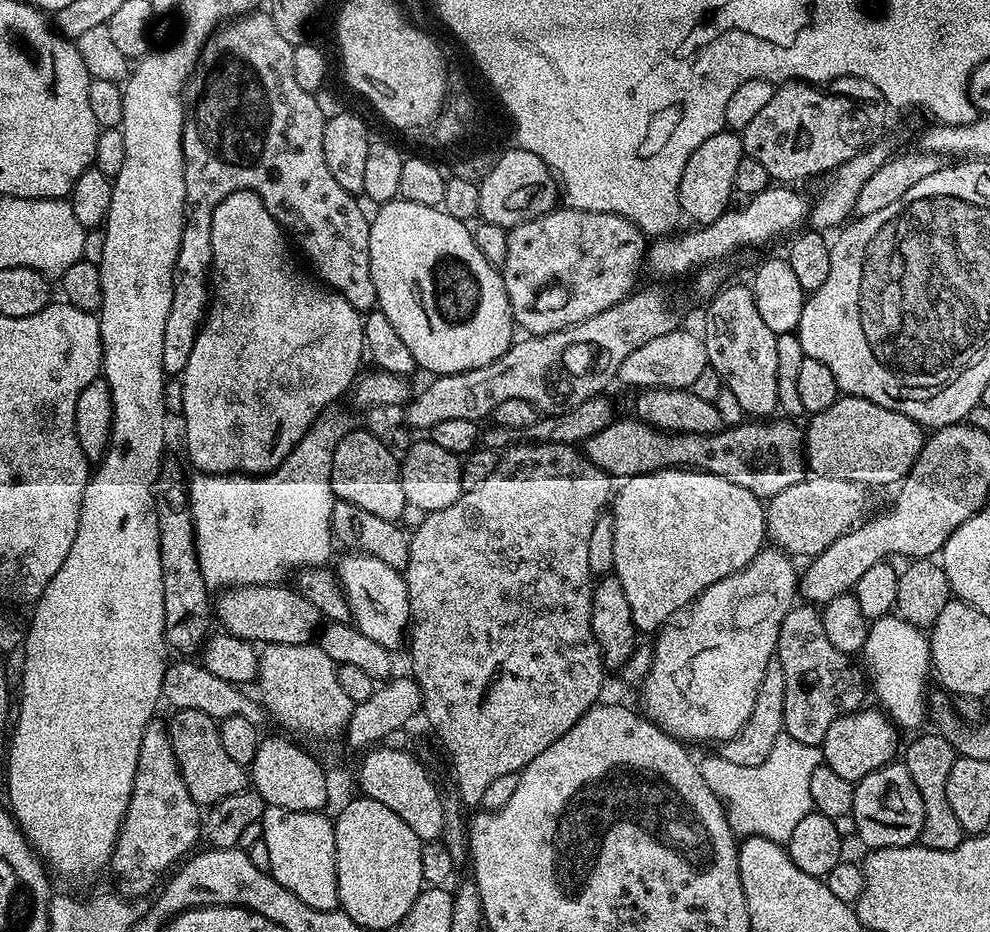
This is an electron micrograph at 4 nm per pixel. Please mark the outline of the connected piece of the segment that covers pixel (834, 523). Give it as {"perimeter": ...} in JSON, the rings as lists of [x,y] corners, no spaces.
{"perimeter":[[[809,475],[794,486],[786,486],[782,494],[774,494],[767,501],[764,510],[766,536],[775,547],[788,553],[793,558],[811,558],[822,554],[830,542],[842,538],[851,528],[857,527],[865,519],[864,511],[868,508],[869,489],[858,482],[846,482],[842,478],[826,478],[825,476]]]}

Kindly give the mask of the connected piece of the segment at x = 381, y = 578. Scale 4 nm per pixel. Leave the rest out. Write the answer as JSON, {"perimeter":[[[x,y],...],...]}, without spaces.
{"perimeter":[[[344,554],[340,565],[335,565],[336,577],[344,588],[344,596],[352,611],[351,623],[366,638],[374,638],[378,646],[389,650],[403,645],[406,633],[410,628],[412,611],[408,587],[404,581],[401,569],[386,566],[386,562],[378,562],[378,558],[363,554]]]}

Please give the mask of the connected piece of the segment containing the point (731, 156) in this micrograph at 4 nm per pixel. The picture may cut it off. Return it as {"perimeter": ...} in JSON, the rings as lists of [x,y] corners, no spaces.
{"perimeter":[[[725,130],[714,134],[714,138],[706,138],[694,154],[690,154],[690,162],[686,162],[686,170],[682,170],[680,183],[680,210],[697,225],[703,226],[714,222],[723,212],[729,211],[728,199],[734,196],[734,174],[738,171],[738,162],[745,156],[743,139],[735,131]]]}

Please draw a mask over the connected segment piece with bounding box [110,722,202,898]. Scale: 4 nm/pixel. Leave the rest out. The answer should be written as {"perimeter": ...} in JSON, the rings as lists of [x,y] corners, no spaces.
{"perimeter":[[[153,722],[142,734],[134,790],[110,861],[110,873],[120,891],[117,893],[124,898],[137,898],[146,895],[152,887],[155,889],[165,873],[179,865],[197,847],[196,839],[199,841],[201,836],[201,805],[196,804],[190,790],[186,790],[169,729]]]}

